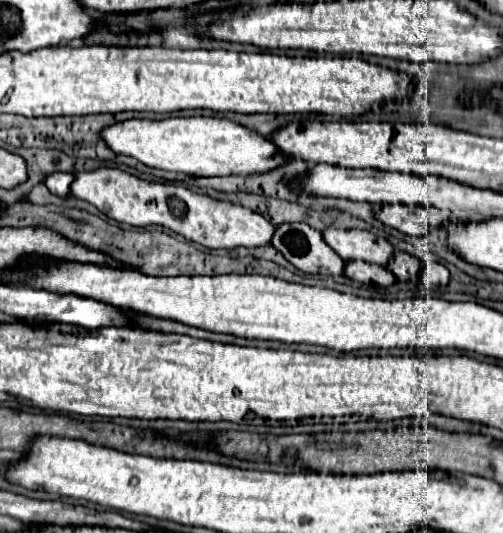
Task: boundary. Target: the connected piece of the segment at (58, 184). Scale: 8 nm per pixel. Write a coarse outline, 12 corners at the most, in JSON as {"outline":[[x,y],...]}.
{"outline":[[48,174],[44,184],[60,198],[70,194],[72,174]]}

